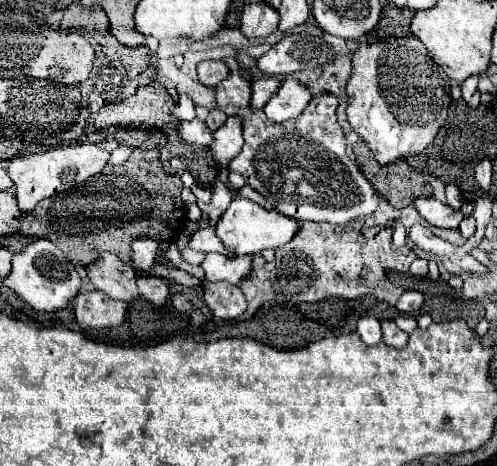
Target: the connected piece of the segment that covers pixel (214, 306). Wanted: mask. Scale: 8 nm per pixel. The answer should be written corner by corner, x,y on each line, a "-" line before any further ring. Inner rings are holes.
203,283
205,289
205,303
219,319
237,319
245,313
247,301
243,291
237,285
231,283

